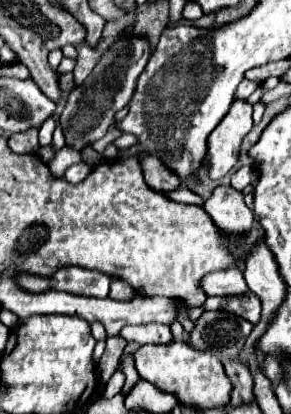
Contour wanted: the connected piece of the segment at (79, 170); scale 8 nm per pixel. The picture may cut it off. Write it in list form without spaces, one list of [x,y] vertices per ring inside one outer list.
[[[78,163],[78,165],[70,165],[66,171],[64,171],[64,179],[70,181],[70,183],[76,183],[80,179],[86,177],[86,173],[90,173],[90,167],[86,163]]]

